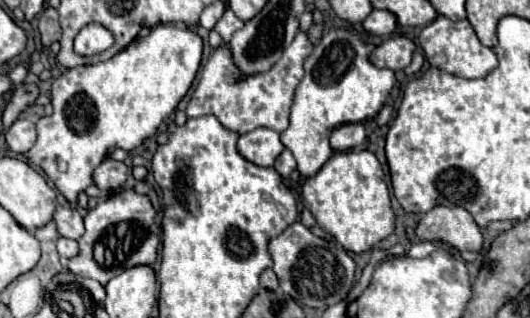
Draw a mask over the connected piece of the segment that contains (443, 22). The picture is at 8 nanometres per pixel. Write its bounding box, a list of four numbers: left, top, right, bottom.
[417,17,497,79]

